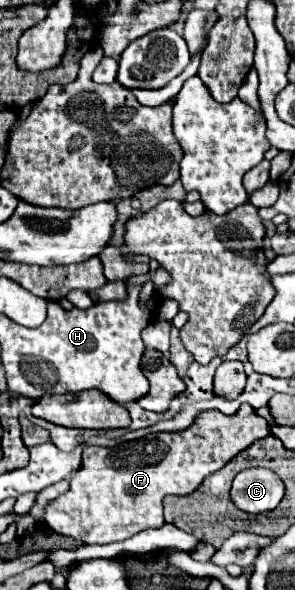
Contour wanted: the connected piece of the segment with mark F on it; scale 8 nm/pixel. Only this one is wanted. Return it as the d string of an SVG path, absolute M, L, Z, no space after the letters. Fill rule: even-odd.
M242 404L232 416L204 410L186 430L158 432L152 440L138 438L114 448L84 446L82 466L70 478L70 490L46 506L44 521L54 532L84 544L118 542L142 530L160 528L164 496L194 492L208 474L268 434L268 422L250 404Z

